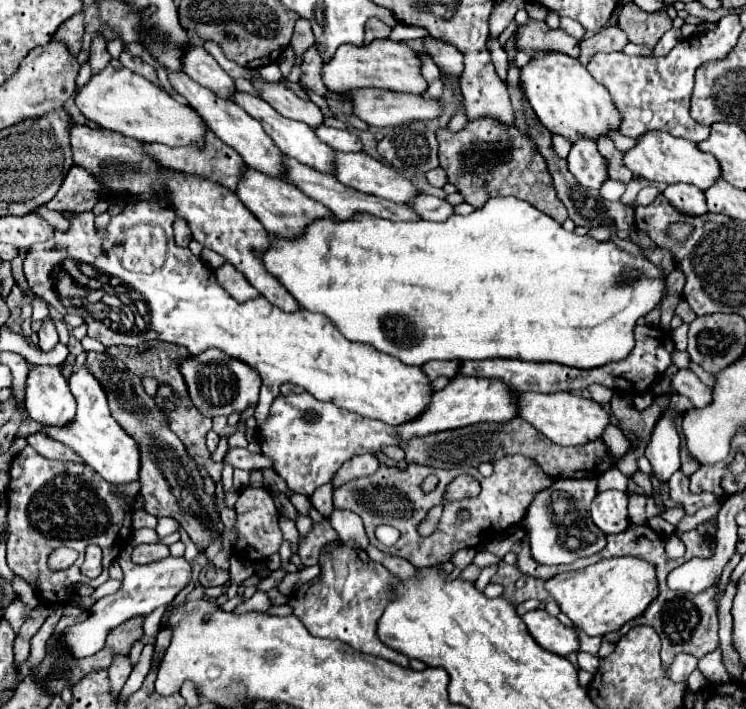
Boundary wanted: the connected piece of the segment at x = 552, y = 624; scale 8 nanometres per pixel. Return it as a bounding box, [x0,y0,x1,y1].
[522,609,578,657]

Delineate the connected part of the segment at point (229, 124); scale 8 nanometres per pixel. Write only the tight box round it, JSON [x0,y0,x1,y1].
[166,71,282,177]

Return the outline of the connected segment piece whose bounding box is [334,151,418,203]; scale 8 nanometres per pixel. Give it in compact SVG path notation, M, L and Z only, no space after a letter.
M334 151L334 177L352 189L390 199L394 203L406 203L418 193L418 189L398 171L362 151Z

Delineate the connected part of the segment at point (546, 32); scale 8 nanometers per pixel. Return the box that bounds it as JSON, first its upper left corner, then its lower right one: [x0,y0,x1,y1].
[514,21,578,57]

